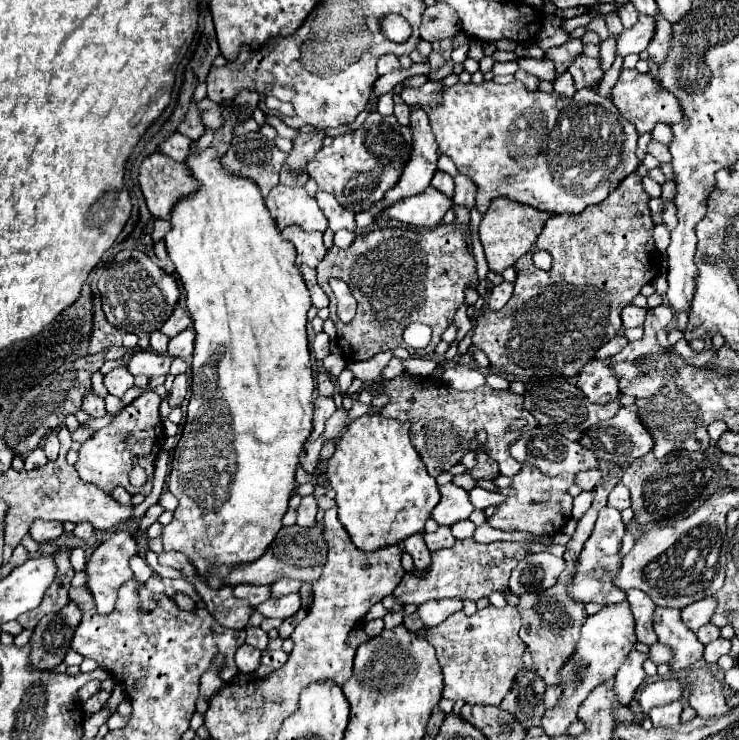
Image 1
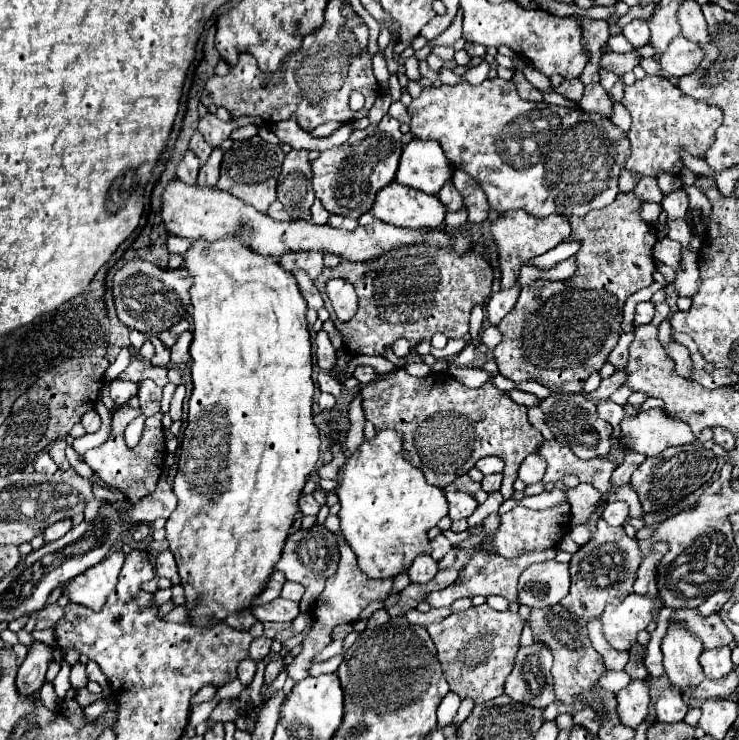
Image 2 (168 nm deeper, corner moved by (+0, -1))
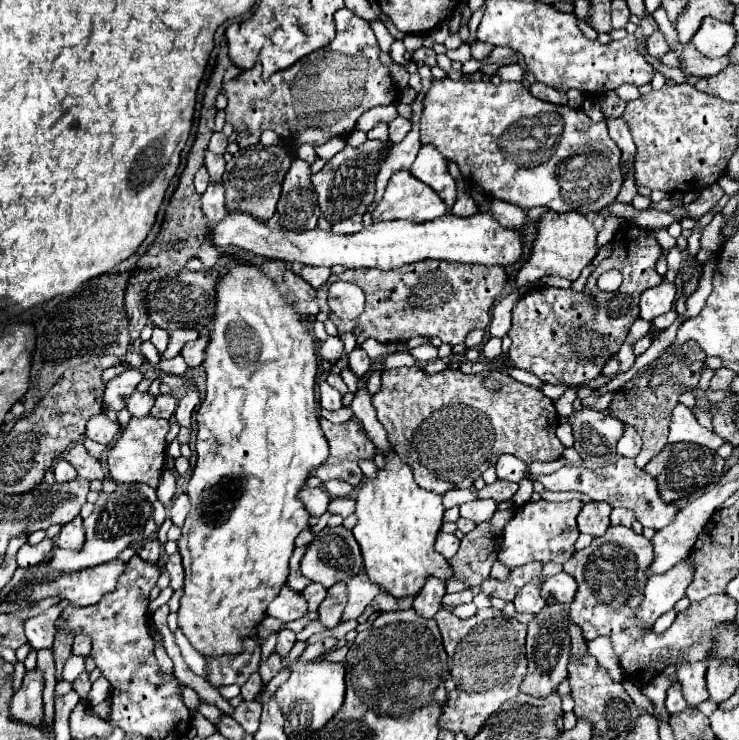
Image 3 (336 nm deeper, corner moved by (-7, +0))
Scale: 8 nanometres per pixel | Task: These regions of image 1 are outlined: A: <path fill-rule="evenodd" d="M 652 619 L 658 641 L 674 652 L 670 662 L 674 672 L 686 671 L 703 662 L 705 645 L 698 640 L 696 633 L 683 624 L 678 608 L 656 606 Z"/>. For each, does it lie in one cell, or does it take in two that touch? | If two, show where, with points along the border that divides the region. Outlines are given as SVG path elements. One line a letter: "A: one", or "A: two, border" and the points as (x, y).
A: one

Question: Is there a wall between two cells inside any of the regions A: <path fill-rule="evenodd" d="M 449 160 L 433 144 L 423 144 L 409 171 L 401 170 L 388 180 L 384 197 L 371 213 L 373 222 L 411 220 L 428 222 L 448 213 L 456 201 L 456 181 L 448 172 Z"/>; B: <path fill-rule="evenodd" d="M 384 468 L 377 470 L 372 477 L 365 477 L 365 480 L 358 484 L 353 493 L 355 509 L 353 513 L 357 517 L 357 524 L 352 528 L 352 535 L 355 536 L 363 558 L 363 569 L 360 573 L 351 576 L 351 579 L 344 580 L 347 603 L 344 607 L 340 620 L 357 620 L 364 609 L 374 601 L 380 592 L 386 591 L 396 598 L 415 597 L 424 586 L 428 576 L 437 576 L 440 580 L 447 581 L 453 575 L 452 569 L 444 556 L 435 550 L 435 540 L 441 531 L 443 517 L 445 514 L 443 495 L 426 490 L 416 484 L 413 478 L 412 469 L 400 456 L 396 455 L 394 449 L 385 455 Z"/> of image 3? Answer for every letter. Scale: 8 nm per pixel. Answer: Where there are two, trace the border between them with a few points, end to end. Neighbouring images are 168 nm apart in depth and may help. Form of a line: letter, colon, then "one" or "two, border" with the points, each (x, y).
A: two, border (409, 170), (411, 175), (425, 183), (449, 209)
B: two, border (364, 568), (366, 575), (383, 590)

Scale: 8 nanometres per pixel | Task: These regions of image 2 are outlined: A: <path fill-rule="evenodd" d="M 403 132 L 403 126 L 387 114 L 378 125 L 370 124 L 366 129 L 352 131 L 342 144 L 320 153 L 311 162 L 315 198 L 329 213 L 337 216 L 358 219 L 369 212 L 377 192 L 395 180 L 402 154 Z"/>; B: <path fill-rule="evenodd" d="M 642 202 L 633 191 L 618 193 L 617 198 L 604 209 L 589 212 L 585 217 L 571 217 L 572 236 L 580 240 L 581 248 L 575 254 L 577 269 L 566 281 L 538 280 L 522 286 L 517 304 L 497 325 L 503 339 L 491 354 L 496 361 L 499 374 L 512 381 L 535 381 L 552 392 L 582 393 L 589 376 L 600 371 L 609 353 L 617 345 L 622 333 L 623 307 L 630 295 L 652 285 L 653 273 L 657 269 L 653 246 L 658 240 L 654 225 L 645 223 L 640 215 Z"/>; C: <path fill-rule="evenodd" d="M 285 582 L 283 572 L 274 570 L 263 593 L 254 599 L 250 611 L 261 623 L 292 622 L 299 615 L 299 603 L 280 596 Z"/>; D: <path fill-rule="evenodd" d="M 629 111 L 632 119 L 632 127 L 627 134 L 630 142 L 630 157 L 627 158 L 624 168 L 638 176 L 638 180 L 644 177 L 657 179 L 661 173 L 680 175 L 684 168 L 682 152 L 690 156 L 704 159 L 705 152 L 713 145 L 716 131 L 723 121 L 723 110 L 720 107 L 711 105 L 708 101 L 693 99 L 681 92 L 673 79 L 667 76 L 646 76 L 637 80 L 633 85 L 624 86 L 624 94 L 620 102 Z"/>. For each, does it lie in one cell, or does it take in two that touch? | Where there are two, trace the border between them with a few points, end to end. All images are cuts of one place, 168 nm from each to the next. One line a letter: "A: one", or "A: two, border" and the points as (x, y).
A: one
B: one
C: two, border (279, 596), (268, 602), (252, 606)
D: one

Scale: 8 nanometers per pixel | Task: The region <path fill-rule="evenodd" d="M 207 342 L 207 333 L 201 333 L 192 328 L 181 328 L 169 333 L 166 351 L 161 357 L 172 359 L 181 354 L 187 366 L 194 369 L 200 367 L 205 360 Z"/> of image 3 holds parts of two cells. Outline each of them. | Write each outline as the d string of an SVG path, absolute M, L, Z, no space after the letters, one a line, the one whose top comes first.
M181 328L172 333L169 333L169 341L166 347L166 351L162 353L161 357L172 359L176 355L181 354L184 344L189 341L196 340L199 338L201 332L196 331L192 328Z
M201 333L196 340L184 344L181 355L189 368L197 368L205 360L205 349L208 342L208 334Z

